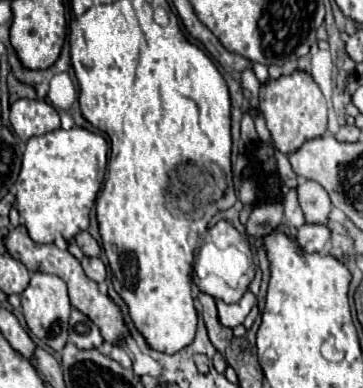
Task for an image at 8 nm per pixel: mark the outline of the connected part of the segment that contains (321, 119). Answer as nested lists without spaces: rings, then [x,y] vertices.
[[[295,70],[287,76],[279,76],[277,80],[271,78],[261,84],[259,108],[265,116],[275,146],[283,154],[297,150],[305,140],[323,136],[327,130],[327,100],[315,80],[303,70]]]

